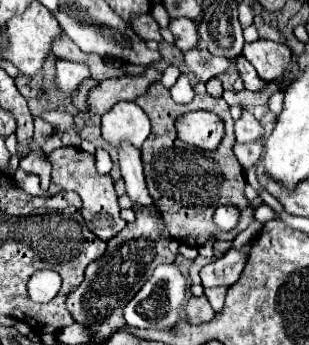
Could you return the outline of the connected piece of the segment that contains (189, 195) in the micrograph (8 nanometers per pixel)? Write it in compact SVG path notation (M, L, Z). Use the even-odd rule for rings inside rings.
M156 81L148 87L144 95L136 99L136 105L140 105L152 121L152 133L142 145L142 163L144 163L148 191L156 201L156 205L160 207L160 211L164 213L170 233L188 247L202 247L210 237L214 237L216 241L234 241L234 237L254 221L254 207L244 195L244 185L246 185L244 169L240 167L238 159L232 153L232 147L236 143L234 119L228 111L226 101L222 97L214 99L208 93L204 93L204 95L196 95L194 101L188 105L178 105L172 101L170 91L160 81ZM196 109L206 109L216 113L226 125L224 139L216 151L196 149L192 145L182 143L176 137L176 129L174 129L176 117ZM228 203L240 209L240 223L234 231L222 233L212 223L212 215L220 205L228 205Z

